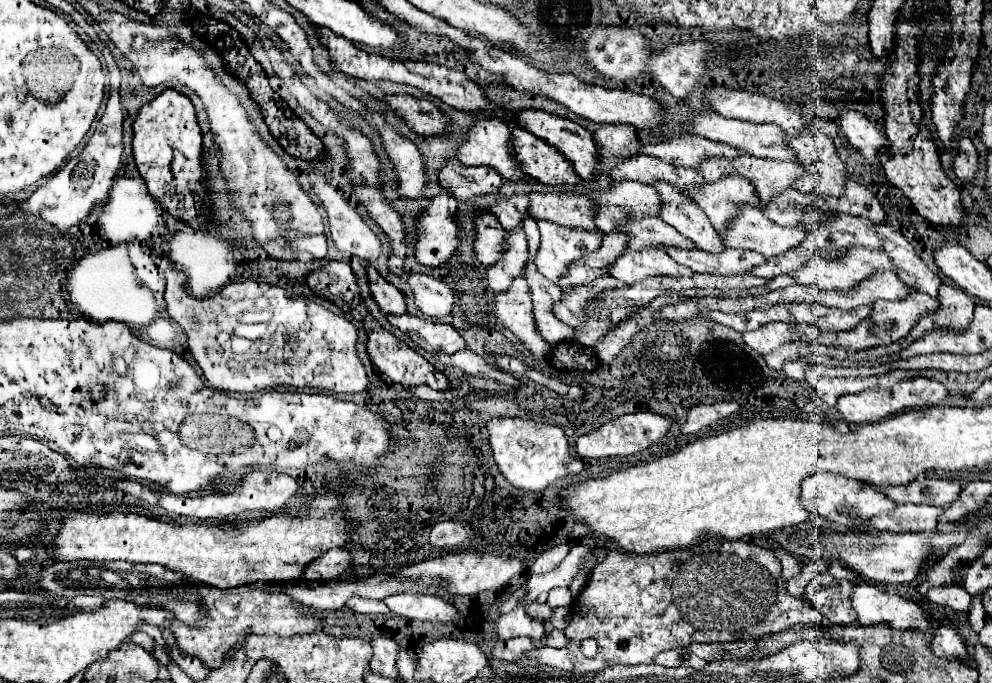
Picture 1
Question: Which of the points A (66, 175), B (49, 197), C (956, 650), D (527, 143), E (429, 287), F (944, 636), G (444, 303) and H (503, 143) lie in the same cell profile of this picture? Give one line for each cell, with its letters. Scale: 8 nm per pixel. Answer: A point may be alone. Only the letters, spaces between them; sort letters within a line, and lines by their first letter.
A B
C F
D
E G
H

